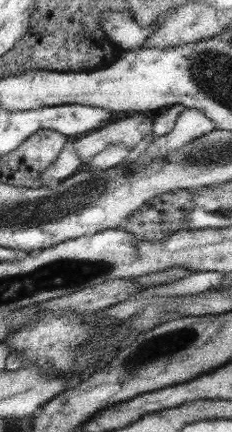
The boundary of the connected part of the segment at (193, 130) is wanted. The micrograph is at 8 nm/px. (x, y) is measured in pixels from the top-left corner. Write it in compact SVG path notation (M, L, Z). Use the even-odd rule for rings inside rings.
M183 108L173 129L164 136L155 136L153 143L145 150L151 159L165 159L171 151L177 151L192 139L215 130L214 121L200 109Z

